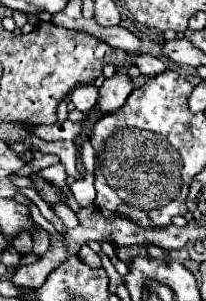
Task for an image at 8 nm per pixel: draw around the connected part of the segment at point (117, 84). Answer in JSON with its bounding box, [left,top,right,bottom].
[96,72,132,114]

